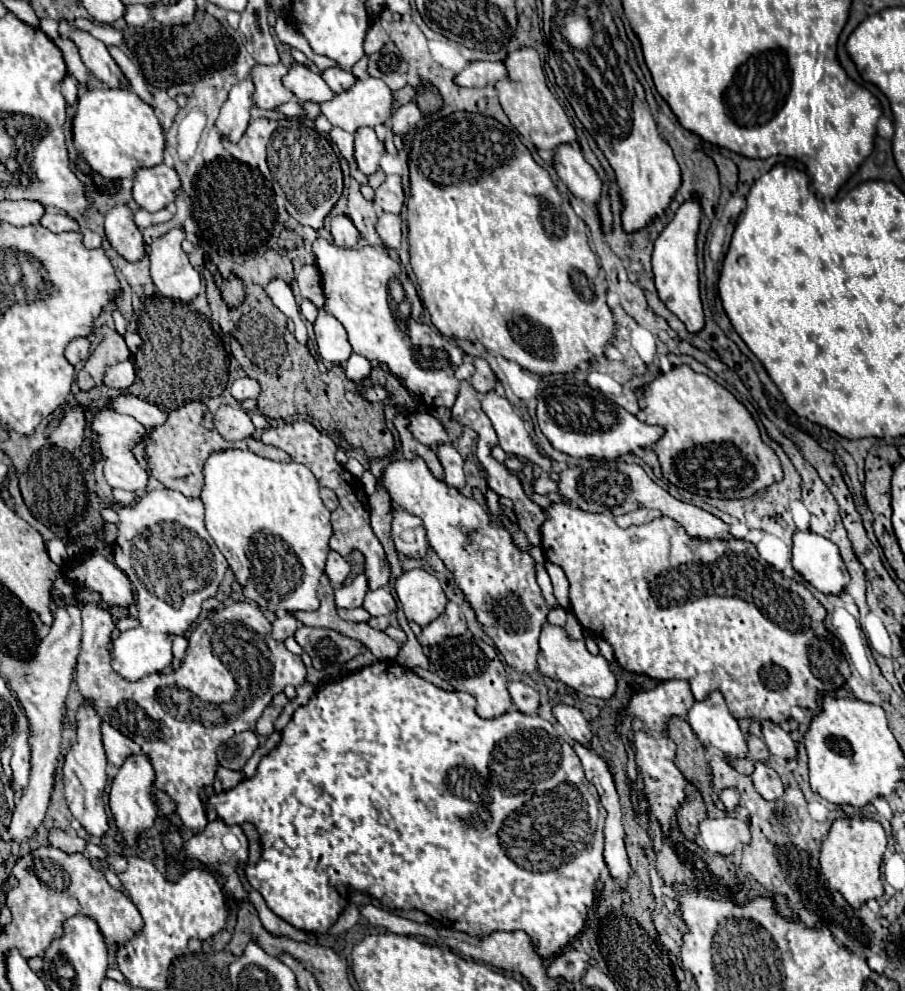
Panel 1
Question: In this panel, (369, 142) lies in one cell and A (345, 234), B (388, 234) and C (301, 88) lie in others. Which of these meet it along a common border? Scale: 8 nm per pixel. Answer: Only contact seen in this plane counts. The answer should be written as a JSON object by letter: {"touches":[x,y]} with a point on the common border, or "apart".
{"A":"apart","B":"apart","C":"apart"}

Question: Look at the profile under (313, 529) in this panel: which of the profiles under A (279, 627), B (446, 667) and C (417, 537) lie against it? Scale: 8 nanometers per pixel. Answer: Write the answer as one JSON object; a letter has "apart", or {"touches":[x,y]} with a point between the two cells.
{"A":{"touches":[285,611]},"B":"apart","C":"apart"}

